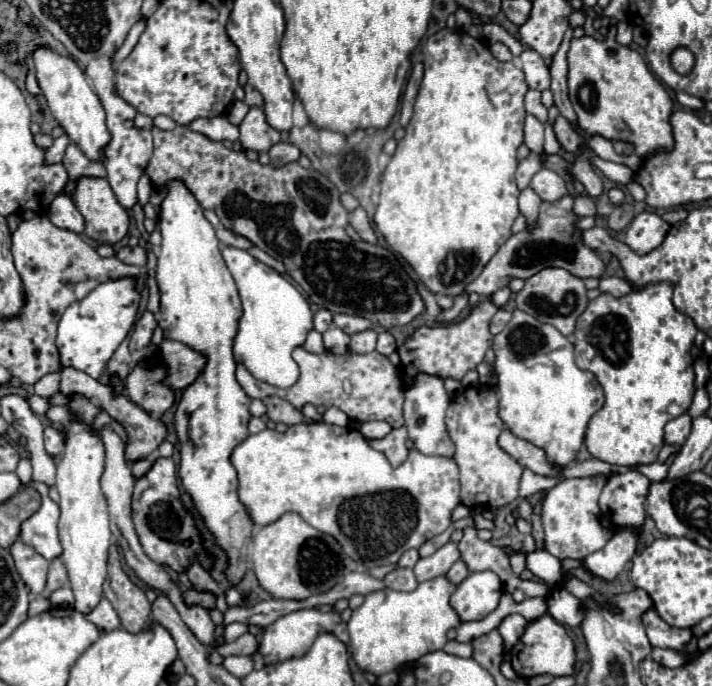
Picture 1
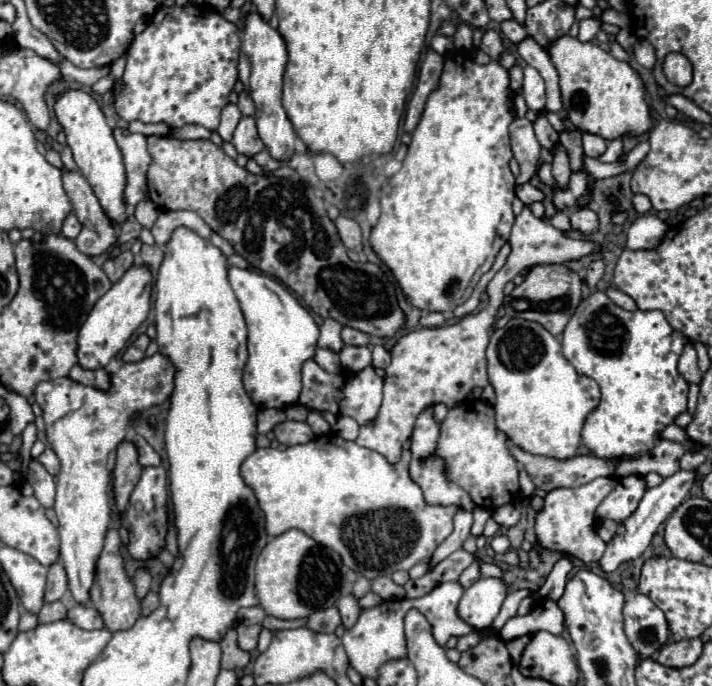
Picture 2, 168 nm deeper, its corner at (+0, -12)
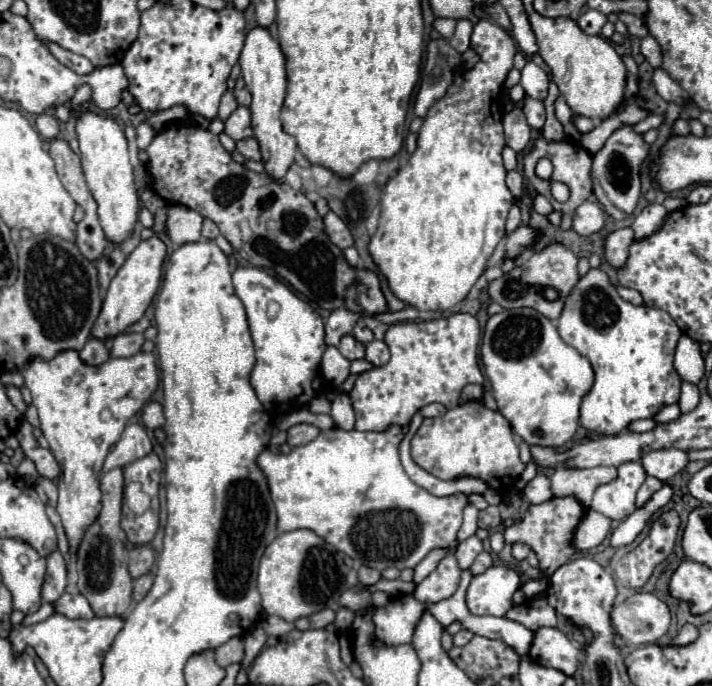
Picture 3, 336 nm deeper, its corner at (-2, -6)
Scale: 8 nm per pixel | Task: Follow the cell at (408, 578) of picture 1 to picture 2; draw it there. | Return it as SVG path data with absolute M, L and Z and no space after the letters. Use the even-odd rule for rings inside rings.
M381 576L381 578L375 578L373 580L373 588L371 588L375 594L379 594L383 600L401 600L405 598L405 588L395 584L391 578L387 576Z

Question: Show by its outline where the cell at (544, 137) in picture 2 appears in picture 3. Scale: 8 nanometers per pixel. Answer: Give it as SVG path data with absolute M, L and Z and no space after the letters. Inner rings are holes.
M523 98L523 112L525 118L529 122L531 128L541 130L545 124L545 106L541 100L533 100L533 98Z

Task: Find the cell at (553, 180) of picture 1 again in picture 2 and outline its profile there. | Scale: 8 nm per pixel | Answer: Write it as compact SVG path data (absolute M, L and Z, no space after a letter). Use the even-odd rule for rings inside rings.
M531 184L515 186L515 192L517 192L517 196L521 198L521 202L527 204L527 206L533 204L533 202L543 202L543 200L545 200L545 194L543 194L539 188L531 186Z

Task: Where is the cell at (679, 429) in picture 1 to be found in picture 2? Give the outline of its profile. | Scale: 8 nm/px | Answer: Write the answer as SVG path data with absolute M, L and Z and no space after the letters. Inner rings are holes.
M659 440L651 452L635 458L635 460L621 460L615 466L613 476L625 478L631 474L645 476L649 472L657 472L659 476L667 478L679 470L679 460L685 454L685 446L673 440Z

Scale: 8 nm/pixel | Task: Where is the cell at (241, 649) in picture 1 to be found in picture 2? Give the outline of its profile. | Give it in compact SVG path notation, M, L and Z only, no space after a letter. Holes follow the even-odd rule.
M227 630L227 634L223 636L221 640L221 650L223 650L223 658L221 658L221 668L227 668L227 670L243 670L249 666L251 662L251 656L249 652L241 650L237 646L237 634L235 630Z

